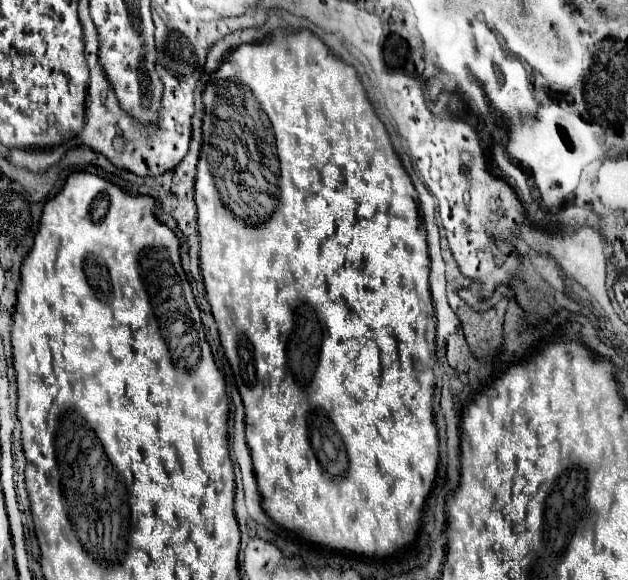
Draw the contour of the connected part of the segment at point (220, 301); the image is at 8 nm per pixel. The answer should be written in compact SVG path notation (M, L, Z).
M308 30L300 32L274 32L272 38L268 38L262 44L242 44L236 50L226 56L224 64L216 74L212 74L210 84L206 86L204 92L204 124L202 124L202 134L204 134L204 146L198 162L198 172L196 172L196 206L198 206L198 232L200 232L200 268L202 268L202 278L206 286L206 298L212 306L212 314L220 332L220 342L224 348L224 354L232 366L236 386L240 390L240 396L246 406L246 440L250 446L252 462L254 462L254 476L258 480L258 490L262 496L262 510L280 526L286 530L296 532L298 536L306 538L308 542L338 550L338 552L352 552L356 556L368 556L368 558L386 558L398 552L408 552L418 530L427 498L432 490L434 478L436 478L436 468L438 468L438 430L434 424L434 412L432 412L432 394L434 394L434 354L436 354L436 314L434 314L434 304L430 296L430 286L428 286L428 244L426 244L426 230L420 224L418 216L418 204L416 204L416 190L414 184L402 166L398 154L392 148L390 136L382 124L382 120L376 116L370 100L366 98L366 92L358 80L358 74L354 66L342 62L330 50L324 46L324 42L316 36L312 36Z

